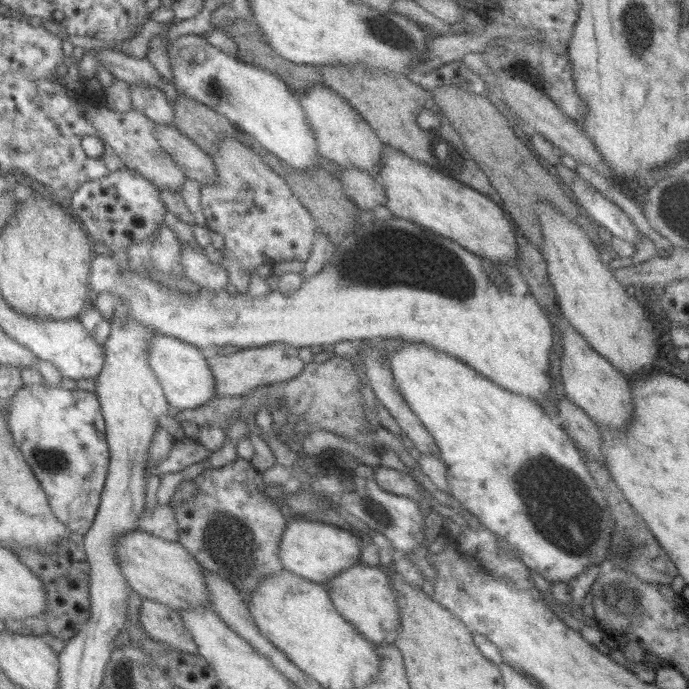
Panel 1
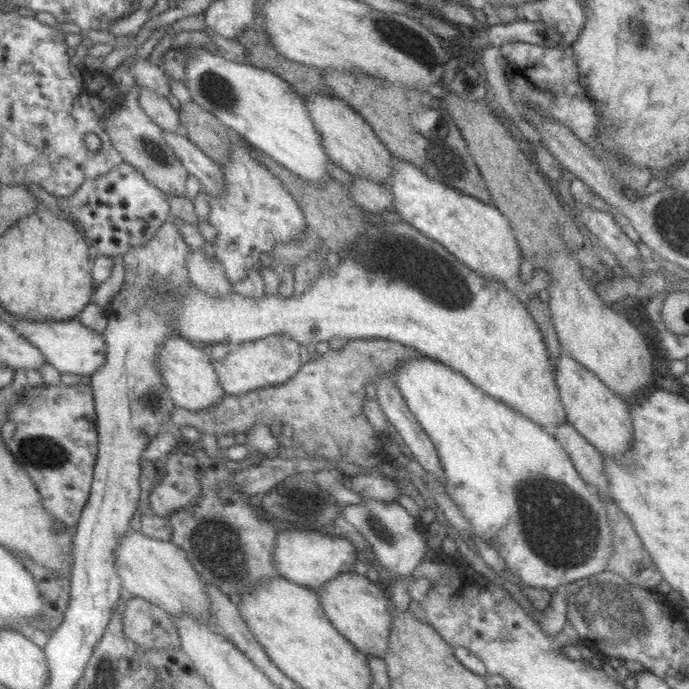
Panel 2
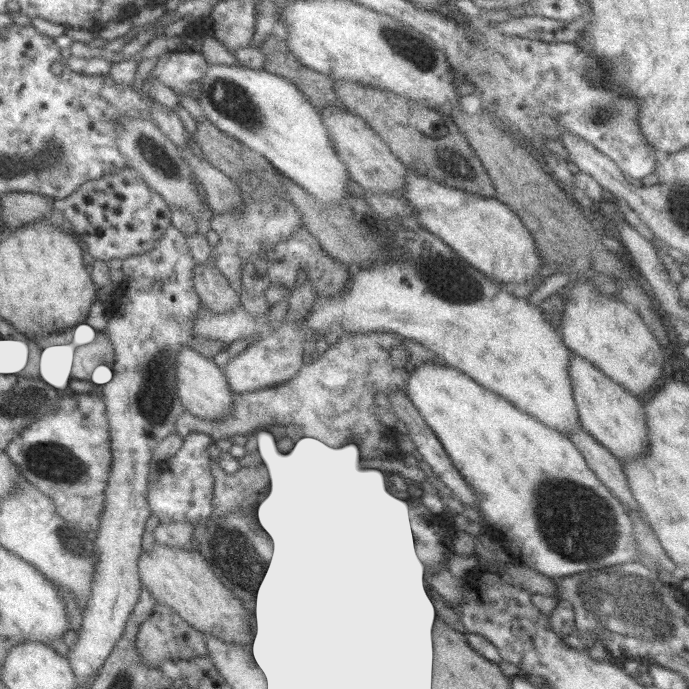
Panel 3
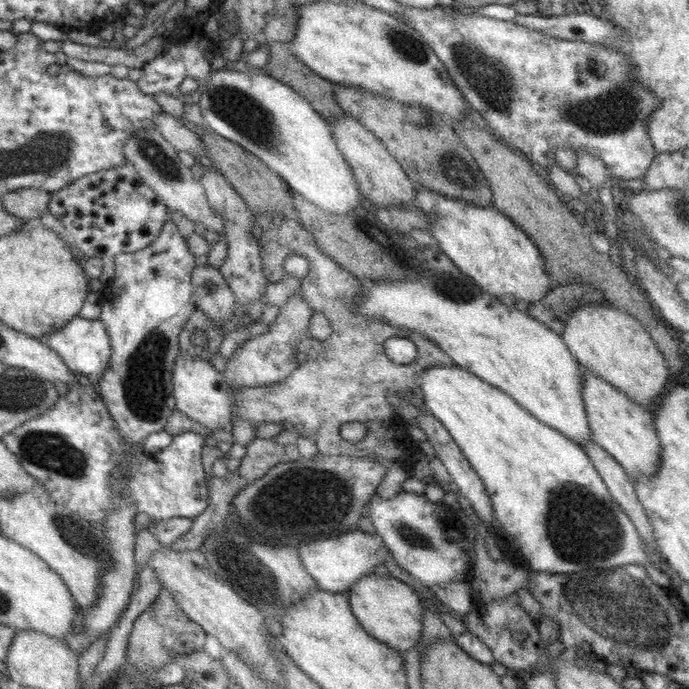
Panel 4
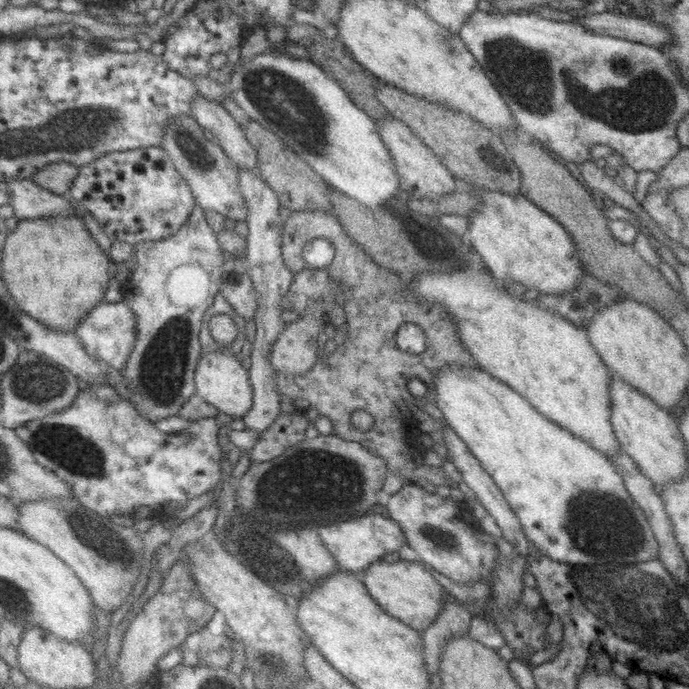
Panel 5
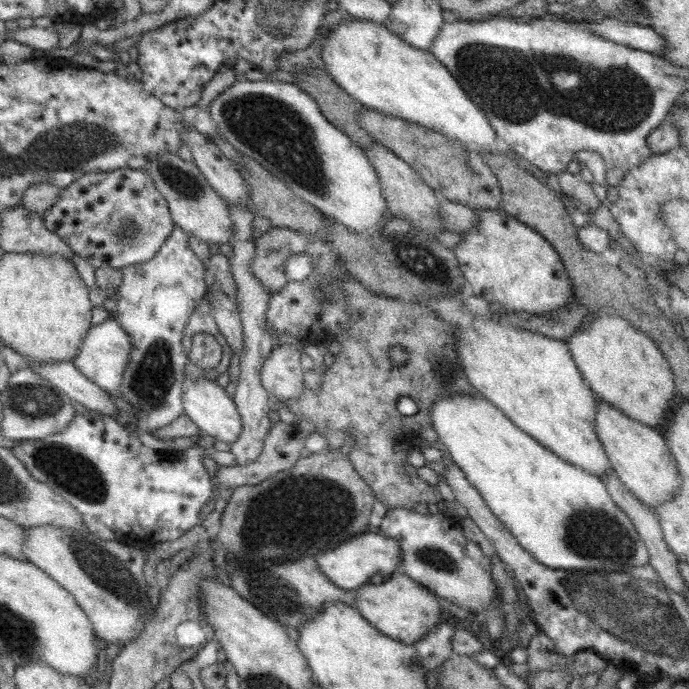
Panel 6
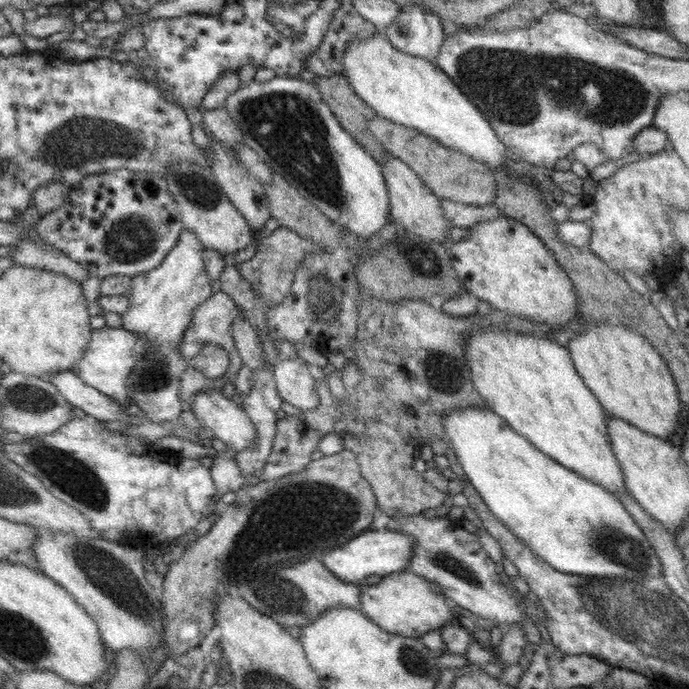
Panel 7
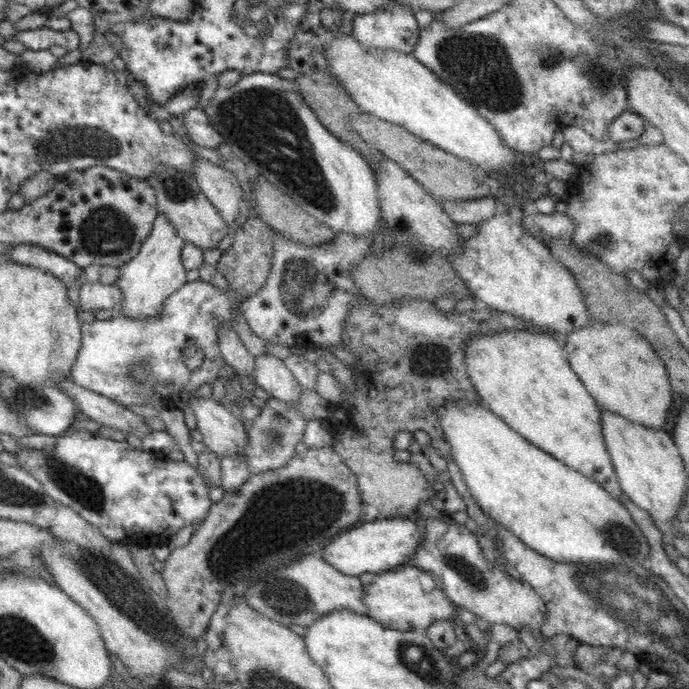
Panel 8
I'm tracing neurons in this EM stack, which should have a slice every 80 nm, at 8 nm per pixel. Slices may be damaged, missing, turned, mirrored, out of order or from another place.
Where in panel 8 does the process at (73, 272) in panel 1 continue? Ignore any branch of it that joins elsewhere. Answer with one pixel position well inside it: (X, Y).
(23, 319)

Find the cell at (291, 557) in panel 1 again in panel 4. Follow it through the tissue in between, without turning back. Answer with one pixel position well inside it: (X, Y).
(335, 564)

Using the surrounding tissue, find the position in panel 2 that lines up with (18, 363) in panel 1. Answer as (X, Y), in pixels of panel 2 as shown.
(14, 357)

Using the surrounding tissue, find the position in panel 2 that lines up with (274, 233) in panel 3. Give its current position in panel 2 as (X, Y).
(271, 227)

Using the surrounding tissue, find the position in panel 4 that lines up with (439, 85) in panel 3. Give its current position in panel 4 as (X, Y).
(431, 79)

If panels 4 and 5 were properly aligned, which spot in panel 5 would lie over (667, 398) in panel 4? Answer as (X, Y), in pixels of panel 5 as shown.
(687, 391)

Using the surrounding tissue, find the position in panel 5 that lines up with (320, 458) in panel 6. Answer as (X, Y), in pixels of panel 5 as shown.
(330, 436)

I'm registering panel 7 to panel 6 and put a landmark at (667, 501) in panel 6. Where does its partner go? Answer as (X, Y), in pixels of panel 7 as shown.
(675, 506)

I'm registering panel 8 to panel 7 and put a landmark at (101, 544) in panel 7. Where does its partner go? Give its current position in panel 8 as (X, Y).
(98, 544)

